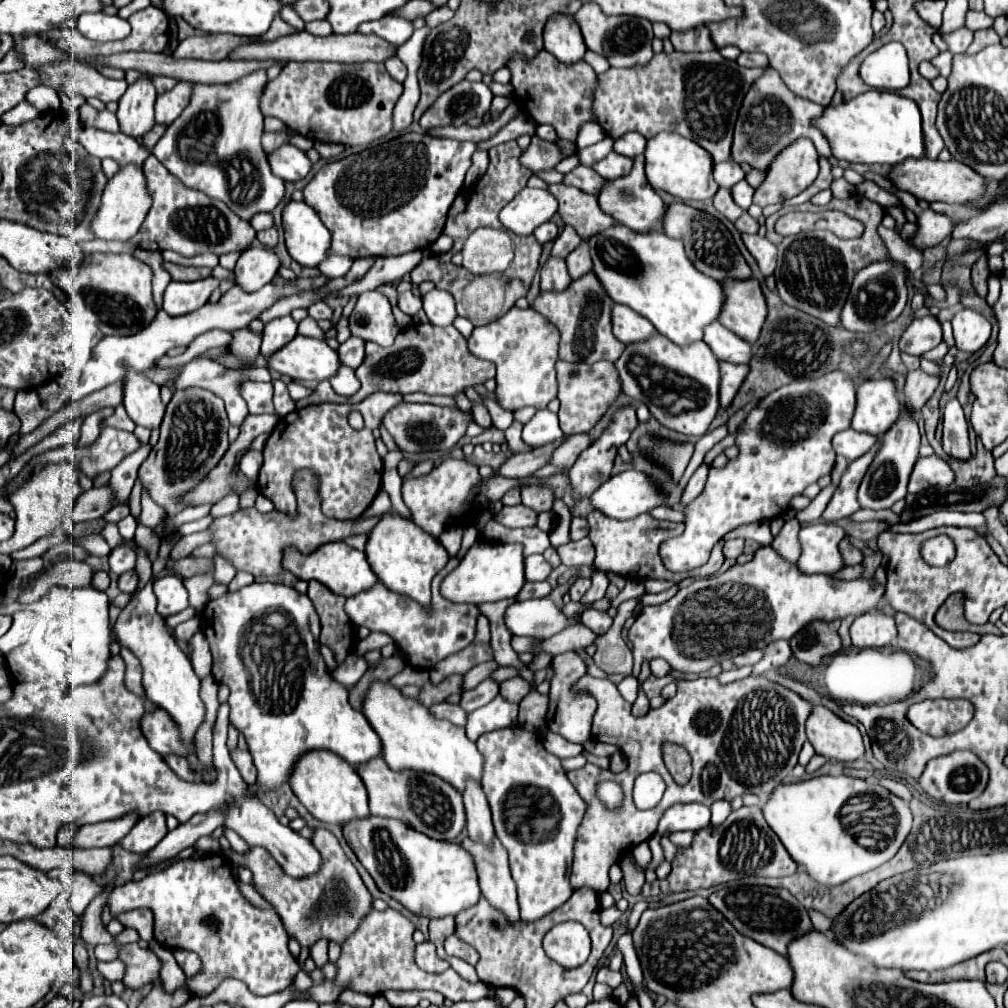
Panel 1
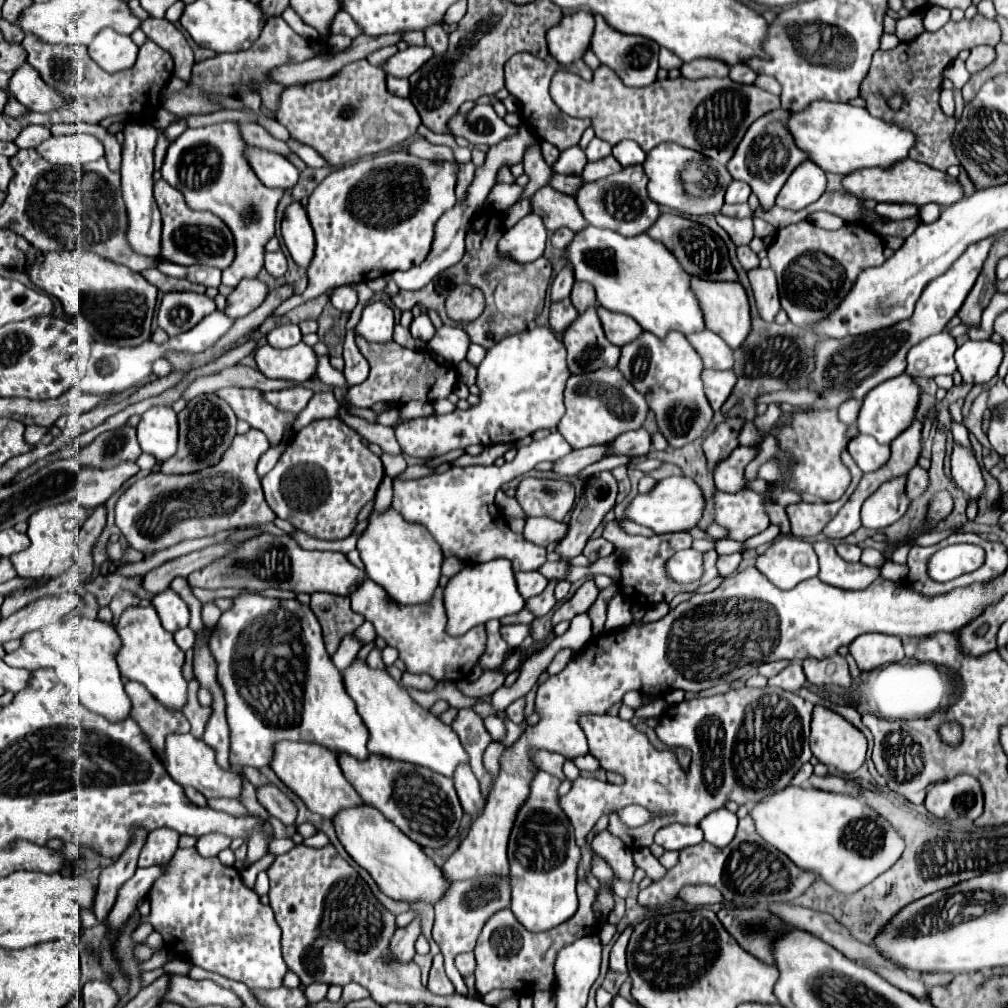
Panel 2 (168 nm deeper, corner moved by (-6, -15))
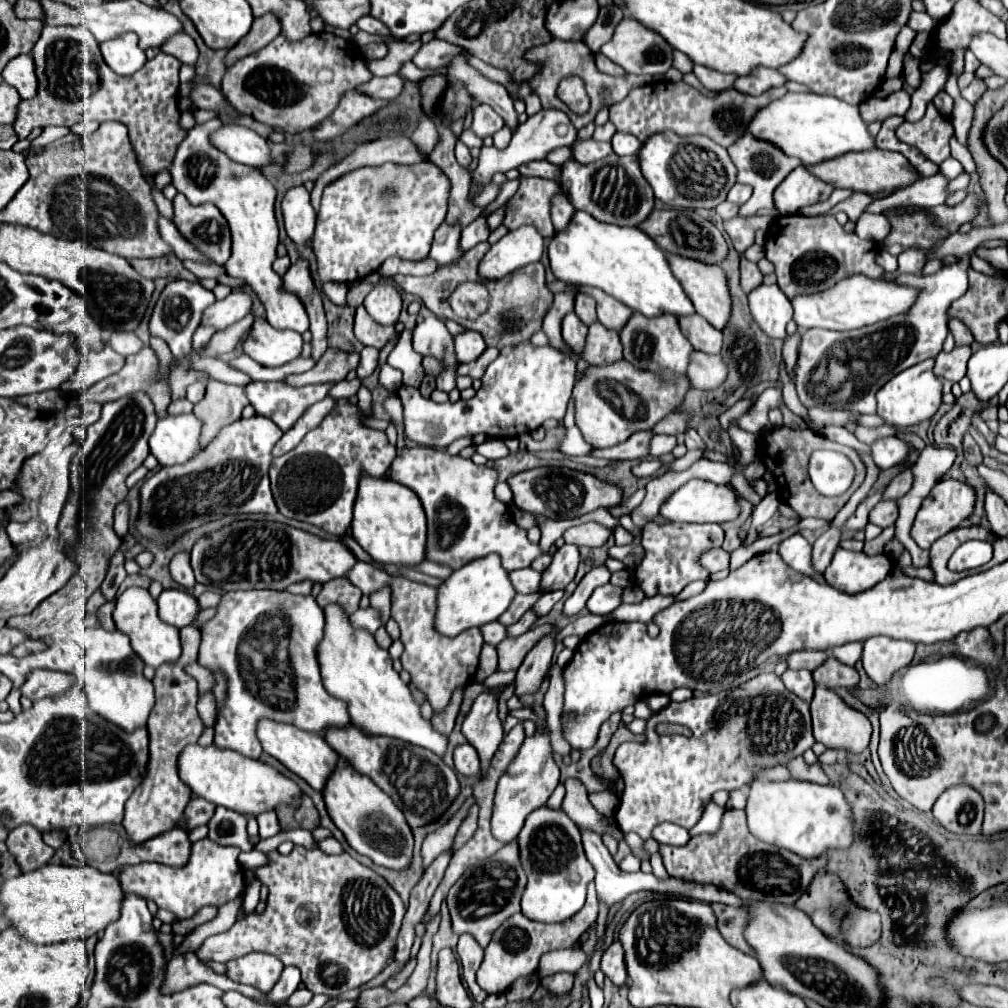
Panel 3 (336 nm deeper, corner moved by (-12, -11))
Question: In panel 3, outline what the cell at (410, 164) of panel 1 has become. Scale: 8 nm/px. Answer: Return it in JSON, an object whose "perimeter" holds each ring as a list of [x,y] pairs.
{"perimeter":[[[435,164],[365,166],[331,182],[321,198],[313,250],[321,282],[361,280],[389,256],[423,260],[429,254],[435,228],[445,220],[449,180]]]}

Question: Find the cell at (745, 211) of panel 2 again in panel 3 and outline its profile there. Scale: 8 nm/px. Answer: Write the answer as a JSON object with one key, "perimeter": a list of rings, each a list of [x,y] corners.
{"perimeter":[[[721,202],[721,204],[715,208],[715,212],[717,212],[723,220],[731,220],[731,218],[737,216],[739,206],[737,206],[737,204],[731,204],[731,202]]]}

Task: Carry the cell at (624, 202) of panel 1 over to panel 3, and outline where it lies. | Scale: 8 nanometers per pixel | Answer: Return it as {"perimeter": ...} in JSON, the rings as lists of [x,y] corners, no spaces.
{"perimeter":[[[609,154],[591,164],[579,164],[577,160],[567,160],[559,174],[561,188],[577,210],[589,212],[599,222],[617,226],[639,226],[653,212],[653,192],[641,174],[637,156],[617,156]]]}

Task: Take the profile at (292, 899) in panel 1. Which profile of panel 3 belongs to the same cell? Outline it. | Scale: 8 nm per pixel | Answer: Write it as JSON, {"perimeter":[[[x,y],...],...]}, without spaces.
{"perimeter":[[[295,846],[289,856],[281,856],[279,852],[271,852],[269,856],[275,856],[273,862],[255,870],[257,878],[269,888],[267,908],[261,914],[253,912],[247,918],[237,920],[229,932],[207,938],[205,944],[197,950],[199,960],[225,964],[227,960],[241,958],[249,952],[269,952],[285,966],[297,966],[307,990],[313,994],[325,994],[329,998],[335,998],[373,980],[383,970],[389,954],[397,944],[397,934],[405,916],[405,904],[399,894],[385,882],[385,878],[359,864],[349,854],[327,856],[321,850],[305,850]]]}

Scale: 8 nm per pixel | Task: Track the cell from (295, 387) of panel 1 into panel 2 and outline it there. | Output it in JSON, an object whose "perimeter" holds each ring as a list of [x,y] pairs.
{"perimeter":[[[343,406],[339,408],[339,416],[337,416],[337,418],[343,420],[345,424],[349,424],[351,428],[355,428],[367,442],[379,444],[385,454],[391,454],[391,456],[399,456],[399,454],[401,454],[401,448],[399,448],[397,440],[395,440],[393,428],[381,426],[381,424],[369,424],[367,420],[349,414],[349,410],[343,408]]]}

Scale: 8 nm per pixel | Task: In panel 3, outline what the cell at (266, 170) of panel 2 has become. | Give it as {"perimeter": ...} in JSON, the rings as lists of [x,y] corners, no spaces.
{"perimeter":[[[237,122],[221,124],[219,130],[211,132],[211,144],[237,164],[261,168],[271,162],[265,138]]]}

